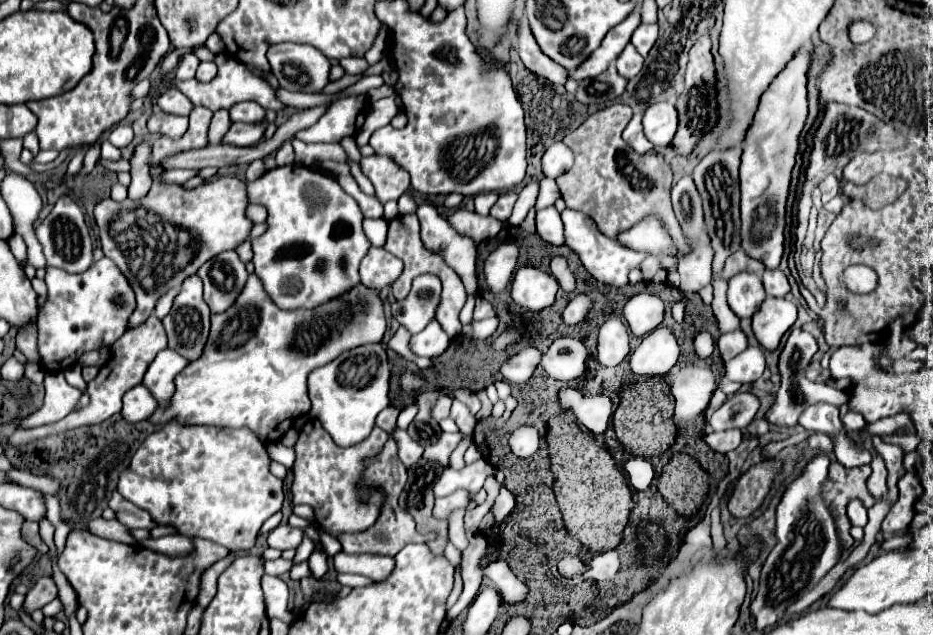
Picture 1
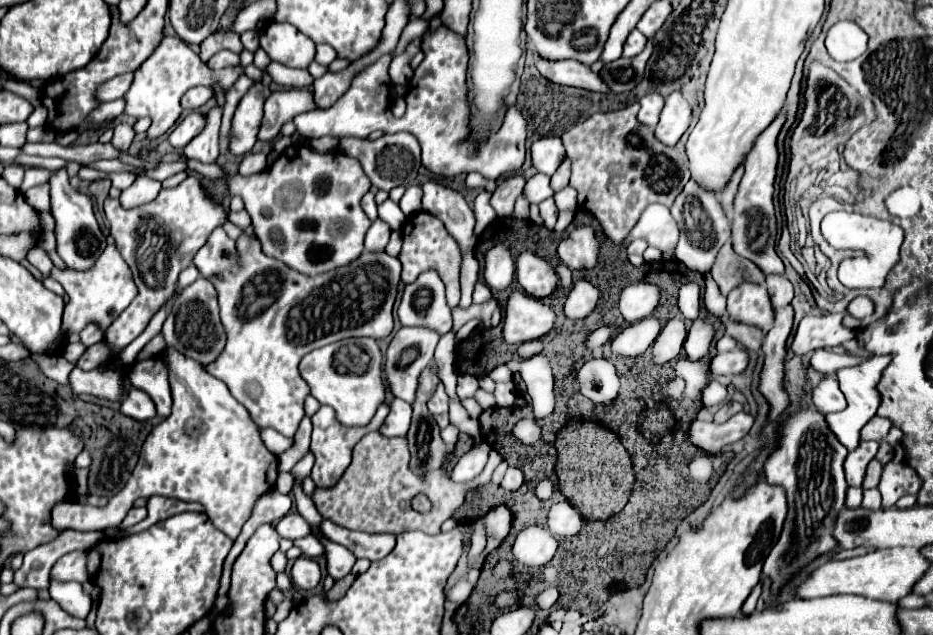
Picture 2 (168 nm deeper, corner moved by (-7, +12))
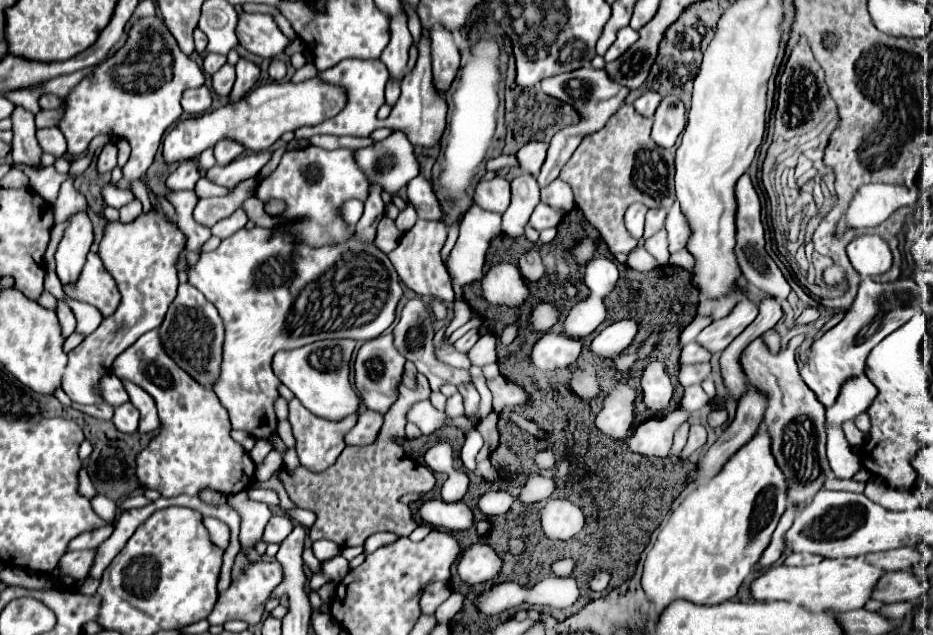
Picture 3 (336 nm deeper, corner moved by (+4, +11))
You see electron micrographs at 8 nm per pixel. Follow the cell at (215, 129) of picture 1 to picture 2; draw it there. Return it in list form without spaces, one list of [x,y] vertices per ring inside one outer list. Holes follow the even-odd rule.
[[[217,105],[207,113],[207,123],[203,131],[185,147],[189,159],[199,159],[203,163],[215,163],[219,157],[219,135],[221,135],[223,109]]]

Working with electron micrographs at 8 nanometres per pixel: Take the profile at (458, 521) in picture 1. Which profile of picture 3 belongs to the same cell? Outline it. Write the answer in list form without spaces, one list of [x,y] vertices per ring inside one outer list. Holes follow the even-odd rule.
[[[416,296],[412,300],[406,302],[406,306],[402,308],[402,316],[400,316],[400,322],[396,324],[394,328],[394,346],[400,350],[400,354],[404,354],[406,360],[412,360],[414,366],[418,368],[418,372],[422,372],[428,380],[430,380],[430,386],[432,390],[438,390],[442,384],[450,382],[454,386],[460,386],[460,384],[472,384],[472,376],[468,370],[456,370],[452,366],[444,366],[442,362],[436,362],[436,358],[432,358],[432,338],[434,338],[434,328],[432,328],[432,314],[430,310],[426,308],[426,302]]]

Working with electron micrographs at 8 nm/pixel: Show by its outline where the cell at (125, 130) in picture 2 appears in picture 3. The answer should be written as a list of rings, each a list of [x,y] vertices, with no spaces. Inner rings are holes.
[[[106,144],[104,150],[100,152],[98,156],[98,162],[96,162],[96,170],[98,174],[104,174],[104,172],[110,172],[114,166],[116,166],[116,146],[114,144]]]

